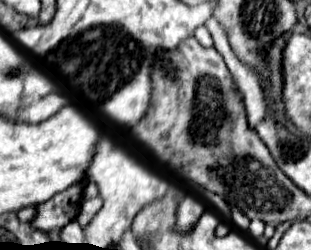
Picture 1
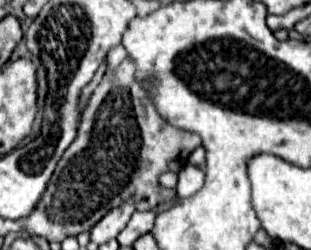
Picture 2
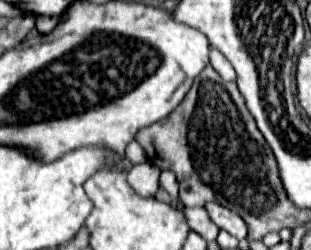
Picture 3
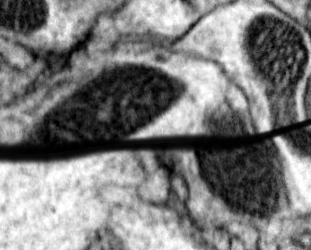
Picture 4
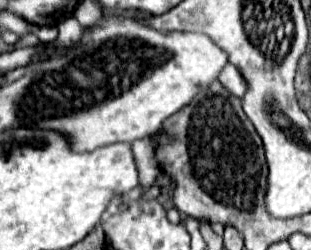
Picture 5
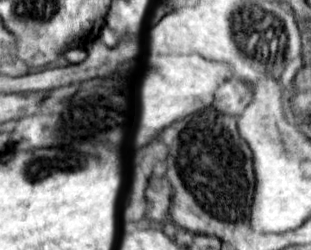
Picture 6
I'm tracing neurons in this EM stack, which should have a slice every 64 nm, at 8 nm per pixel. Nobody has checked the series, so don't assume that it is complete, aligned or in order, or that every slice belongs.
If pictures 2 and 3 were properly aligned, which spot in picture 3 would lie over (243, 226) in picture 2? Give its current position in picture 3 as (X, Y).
(92, 223)

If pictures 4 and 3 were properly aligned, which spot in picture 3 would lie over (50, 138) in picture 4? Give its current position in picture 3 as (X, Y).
(35, 93)

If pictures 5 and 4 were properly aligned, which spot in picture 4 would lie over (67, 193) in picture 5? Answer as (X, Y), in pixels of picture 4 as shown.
(77, 198)

